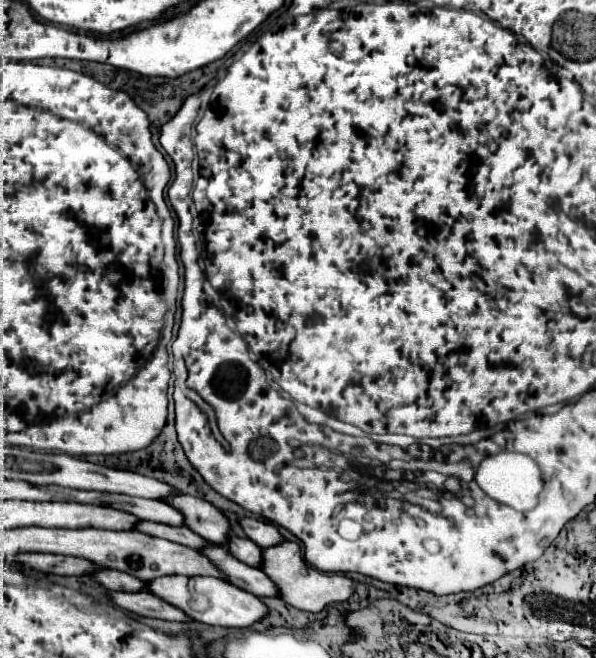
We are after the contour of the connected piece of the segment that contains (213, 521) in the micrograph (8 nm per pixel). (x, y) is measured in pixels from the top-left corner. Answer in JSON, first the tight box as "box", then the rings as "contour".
{"box":[165,495,231,545],"contour":[[[191,495],[171,497],[171,501],[165,503],[175,505],[175,509],[179,507],[179,511],[185,515],[185,525],[189,525],[201,537],[207,537],[217,545],[225,545],[229,541],[231,535],[229,519],[215,505],[209,505],[207,501]]]}

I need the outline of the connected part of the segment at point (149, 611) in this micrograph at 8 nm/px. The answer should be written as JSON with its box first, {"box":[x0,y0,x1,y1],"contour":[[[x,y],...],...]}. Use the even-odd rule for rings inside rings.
{"box":[111,591,193,623],"contour":[[[111,591],[113,601],[121,607],[127,609],[135,615],[141,617],[155,617],[155,619],[167,619],[167,621],[183,621],[189,623],[193,621],[191,617],[187,617],[181,609],[177,609],[175,605],[151,595],[149,591],[139,591],[139,593],[119,593],[119,591]]]}

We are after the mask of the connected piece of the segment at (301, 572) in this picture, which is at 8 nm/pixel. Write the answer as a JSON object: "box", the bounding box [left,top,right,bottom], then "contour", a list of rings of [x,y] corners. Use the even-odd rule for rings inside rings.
{"box":[263,541,355,613],"contour":[[[285,541],[283,545],[277,545],[271,549],[263,549],[263,571],[275,581],[275,585],[279,585],[279,589],[283,591],[283,601],[301,609],[301,611],[319,613],[331,603],[349,601],[351,595],[355,593],[355,581],[353,579],[349,579],[345,575],[333,575],[333,573],[317,571],[315,567],[311,567],[305,561],[299,545],[291,543],[291,541]]]}

